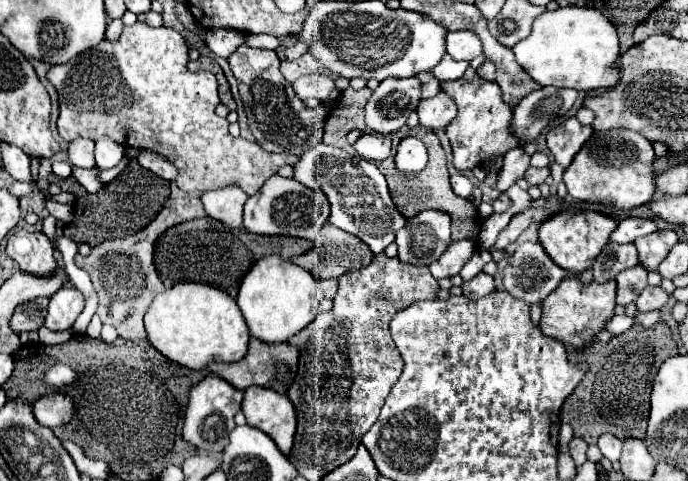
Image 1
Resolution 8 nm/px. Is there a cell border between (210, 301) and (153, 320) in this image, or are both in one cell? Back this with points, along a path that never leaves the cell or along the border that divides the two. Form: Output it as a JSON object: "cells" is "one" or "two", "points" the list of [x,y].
{"cells":"one","points":[[183,321]]}

